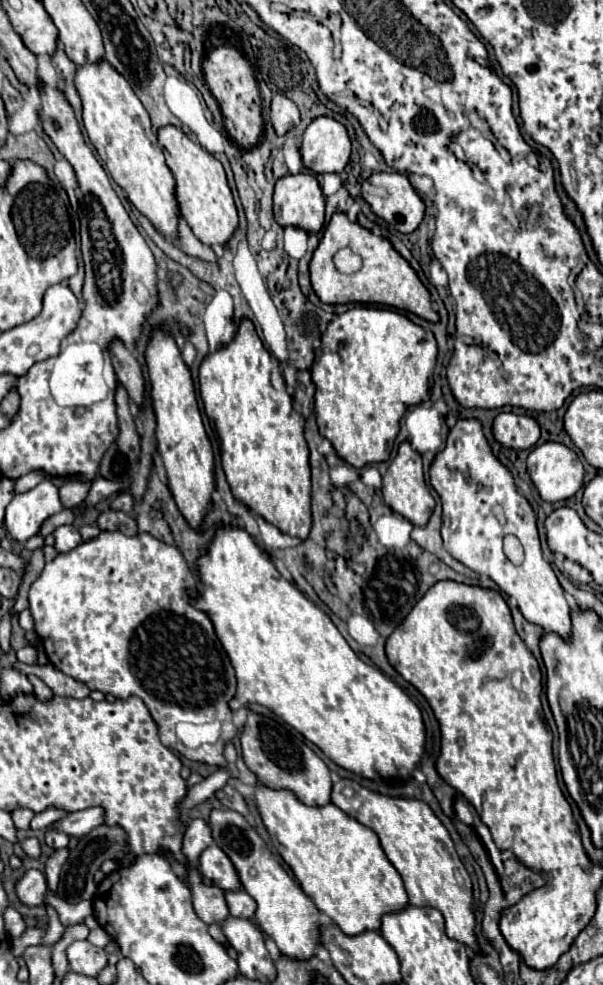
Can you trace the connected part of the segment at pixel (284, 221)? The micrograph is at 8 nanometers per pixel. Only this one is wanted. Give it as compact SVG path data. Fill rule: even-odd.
M311 173L285 175L275 185L275 221L281 227L299 227L319 233L325 225L325 195Z

